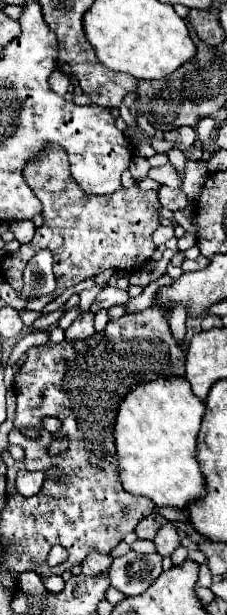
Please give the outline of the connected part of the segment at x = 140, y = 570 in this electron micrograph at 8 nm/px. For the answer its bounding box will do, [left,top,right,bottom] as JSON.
[110,550,162,596]

